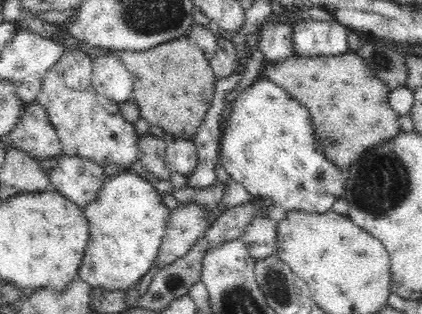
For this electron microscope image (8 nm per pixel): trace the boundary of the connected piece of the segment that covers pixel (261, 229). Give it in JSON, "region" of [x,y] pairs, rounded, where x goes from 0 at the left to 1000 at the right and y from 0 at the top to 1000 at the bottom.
{"region":[[[604,691],[585,729],[576,736],[569,764],[585,777],[590,812],[609,825],[652,812],[656,799],[654,742],[659,701],[647,691]]]}

